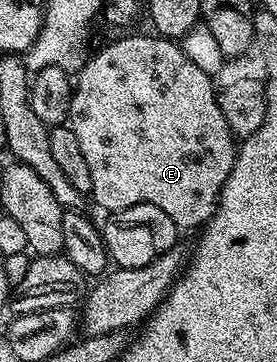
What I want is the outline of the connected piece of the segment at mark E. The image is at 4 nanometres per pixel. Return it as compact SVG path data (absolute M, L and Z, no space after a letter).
M157 33L130 34L127 38L118 38L107 46L102 46L98 51L87 57L86 63L81 70L77 71L76 81L72 86L70 96L70 116L68 125L72 132L76 132L76 141L80 144L80 152L88 164L88 172L92 176L92 188L89 197L105 212L132 208L132 204L156 204L160 212L172 216L179 231L197 231L209 222L218 206L218 197L222 194L224 184L234 167L234 156L236 153L236 139L234 133L228 128L228 122L224 120L224 112L218 103L218 94L214 90L215 79L204 72L204 68L192 64L188 56L182 51L177 41L159 36Z

